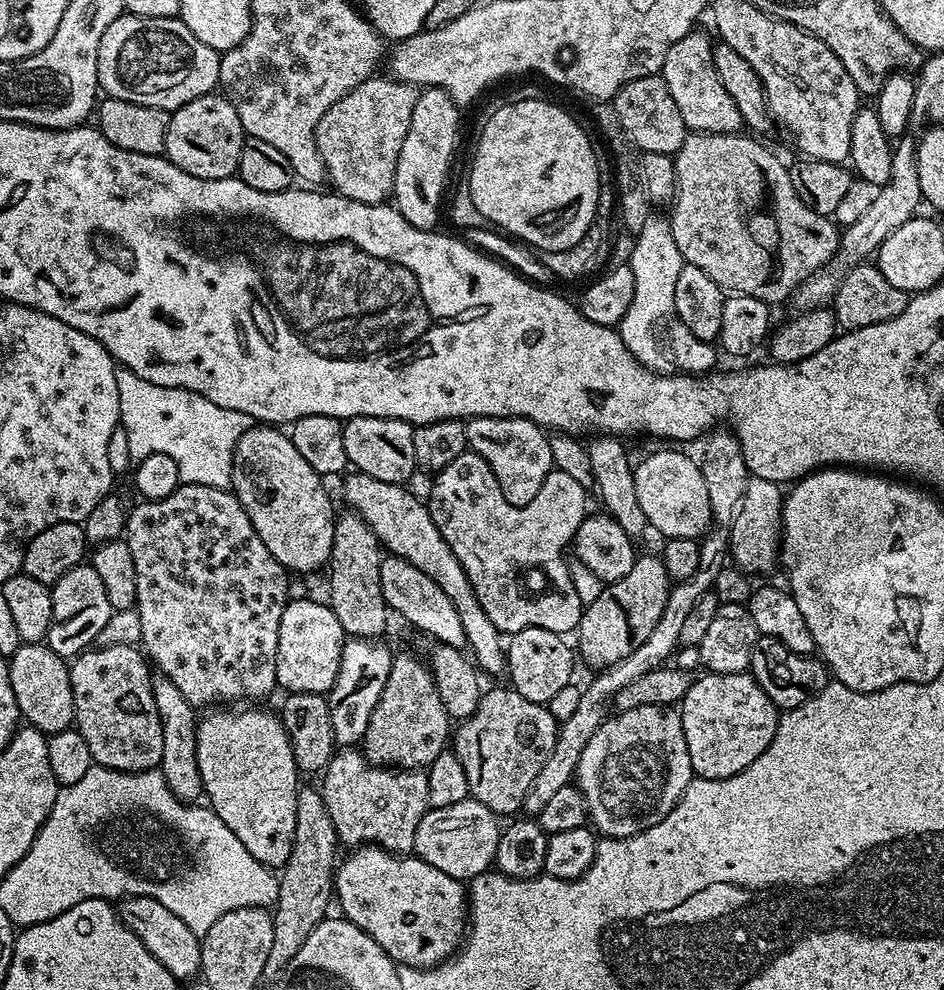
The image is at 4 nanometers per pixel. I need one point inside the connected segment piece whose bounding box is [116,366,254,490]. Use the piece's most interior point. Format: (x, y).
(201, 437)

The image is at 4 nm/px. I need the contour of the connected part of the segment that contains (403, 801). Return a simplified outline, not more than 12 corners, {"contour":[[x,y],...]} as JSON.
{"contour":[[344,746],[318,787],[341,845],[412,852],[427,771]]}

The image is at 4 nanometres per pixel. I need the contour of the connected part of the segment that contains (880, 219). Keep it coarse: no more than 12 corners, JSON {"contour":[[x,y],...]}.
{"contour":[[916,140],[895,141],[890,182],[790,297],[827,308],[842,278],[922,208]]}

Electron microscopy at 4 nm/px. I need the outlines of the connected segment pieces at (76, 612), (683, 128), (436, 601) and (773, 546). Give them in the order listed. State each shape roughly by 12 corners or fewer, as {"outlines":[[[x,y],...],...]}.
{"outlines":[[[88,562],[51,585],[47,646],[75,658],[114,609]],[[663,75],[610,101],[641,153],[672,156],[689,136]],[[408,560],[380,561],[384,601],[433,641],[465,647],[442,586]],[[749,479],[730,529],[742,572],[777,567],[781,485]]]}

